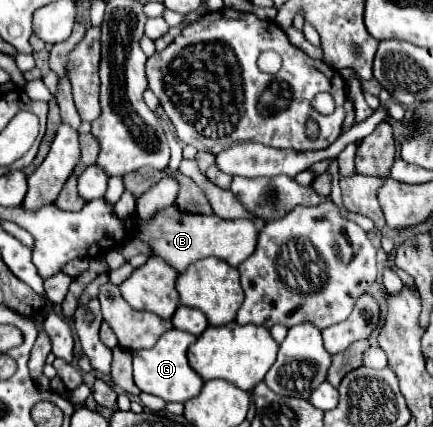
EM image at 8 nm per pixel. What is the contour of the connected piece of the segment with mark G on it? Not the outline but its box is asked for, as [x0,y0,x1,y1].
[132,329,204,403]

